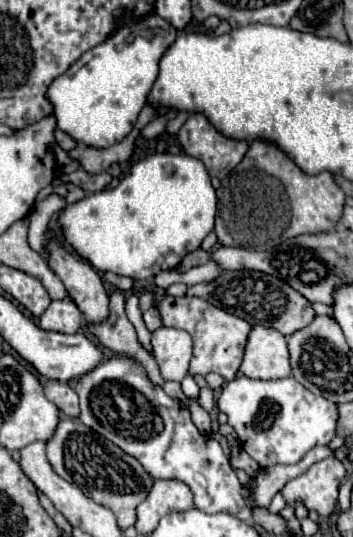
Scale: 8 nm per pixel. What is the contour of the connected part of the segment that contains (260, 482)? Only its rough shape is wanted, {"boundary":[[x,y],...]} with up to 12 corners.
{"boundary":[[329,447],[311,449],[295,465],[273,465],[257,473],[247,501],[269,507],[273,495],[313,463],[333,455]]}

